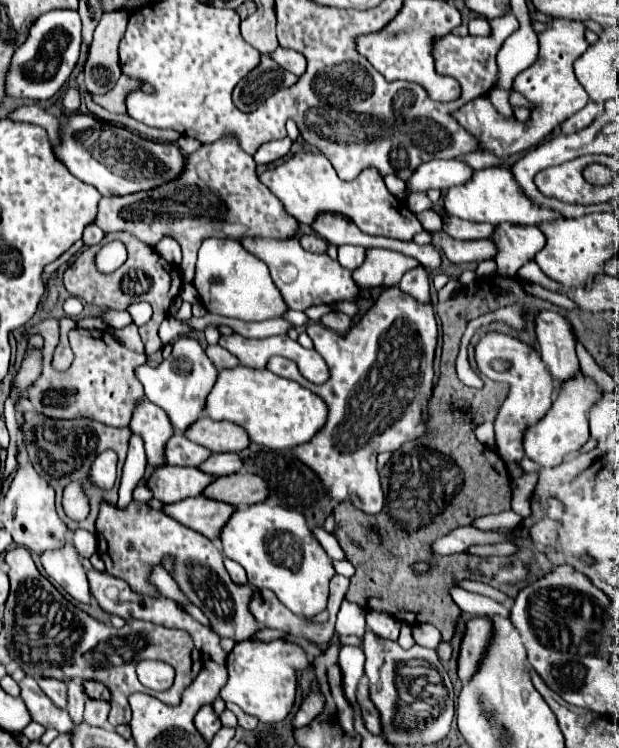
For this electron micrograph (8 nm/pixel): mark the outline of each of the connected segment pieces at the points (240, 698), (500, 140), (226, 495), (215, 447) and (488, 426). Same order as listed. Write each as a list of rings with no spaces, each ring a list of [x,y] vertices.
[[[240,641],[228,653],[228,681],[220,691],[220,697],[228,703],[240,705],[242,711],[258,717],[262,723],[282,721],[296,699],[296,677],[308,665],[306,653],[292,643],[286,641],[270,641],[270,643],[252,643]]]
[[[552,19],[546,23],[546,31],[538,33],[540,37],[540,53],[538,59],[532,67],[524,69],[516,79],[514,79],[514,91],[522,93],[534,109],[530,109],[530,119],[528,121],[518,121],[518,119],[506,119],[500,115],[488,97],[472,99],[458,111],[454,111],[454,119],[478,141],[476,151],[488,151],[496,157],[510,157],[520,151],[528,151],[530,147],[536,147],[544,141],[546,135],[550,135],[556,127],[560,127],[572,113],[580,111],[588,103],[588,93],[584,87],[580,87],[576,75],[574,75],[574,61],[588,49],[586,41],[586,25],[578,21],[568,21],[568,19]]]
[[[232,473],[226,477],[216,477],[204,491],[204,497],[222,501],[234,507],[248,507],[260,503],[268,495],[268,485],[252,473]]]
[[[202,415],[188,431],[184,431],[184,437],[210,449],[212,453],[232,453],[242,451],[248,447],[250,439],[242,427],[230,421],[212,421],[210,417]]]
[[[480,423],[476,425],[474,429],[474,435],[488,447],[488,449],[494,449],[496,447],[496,441],[494,441],[494,429],[492,429],[492,423]]]

